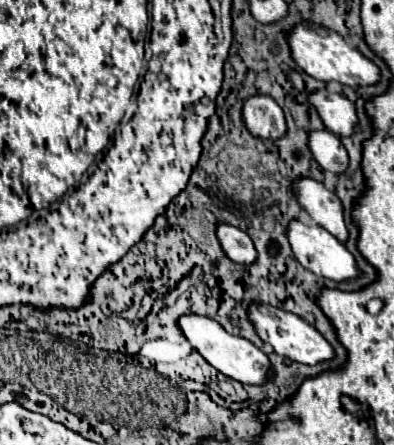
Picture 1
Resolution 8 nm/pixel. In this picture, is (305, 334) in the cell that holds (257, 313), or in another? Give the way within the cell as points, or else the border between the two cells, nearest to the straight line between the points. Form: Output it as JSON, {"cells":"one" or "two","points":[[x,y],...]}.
{"cells":"one","points":[[263,319],[280,342]]}

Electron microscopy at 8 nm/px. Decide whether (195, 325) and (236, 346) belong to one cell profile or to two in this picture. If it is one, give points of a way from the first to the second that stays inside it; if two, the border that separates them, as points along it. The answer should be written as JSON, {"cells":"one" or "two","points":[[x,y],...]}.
{"cells":"one","points":[[216,338]]}

